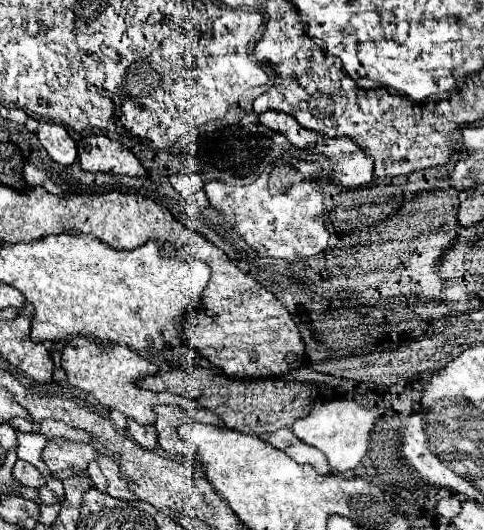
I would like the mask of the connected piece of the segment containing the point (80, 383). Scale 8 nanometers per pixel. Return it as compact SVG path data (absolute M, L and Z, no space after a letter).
M74 336L66 342L62 350L62 370L66 374L66 380L70 386L80 388L86 394L96 396L96 400L112 410L120 410L126 418L134 418L138 424L154 424L154 406L158 404L178 404L188 410L200 408L194 404L194 400L176 396L170 392L150 392L144 388L138 388L134 380L146 376L146 374L155 374L158 372L158 366L146 362L140 358L136 352L132 352L126 346L98 346L92 340L86 340L84 336Z

